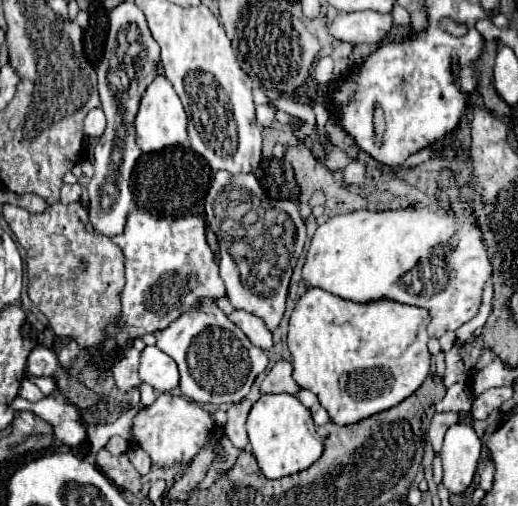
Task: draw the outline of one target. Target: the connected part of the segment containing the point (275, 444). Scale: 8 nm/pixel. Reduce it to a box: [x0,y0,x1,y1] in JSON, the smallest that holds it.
[247,393,323,479]

